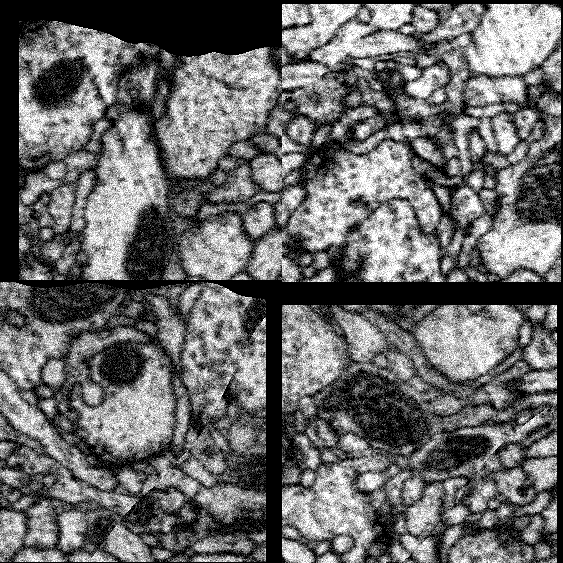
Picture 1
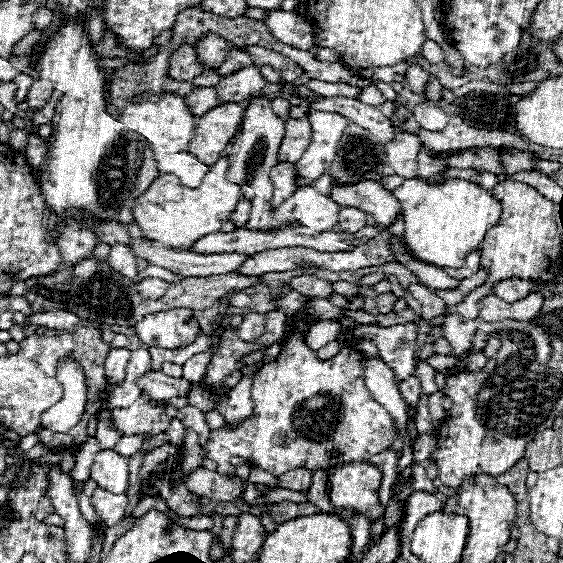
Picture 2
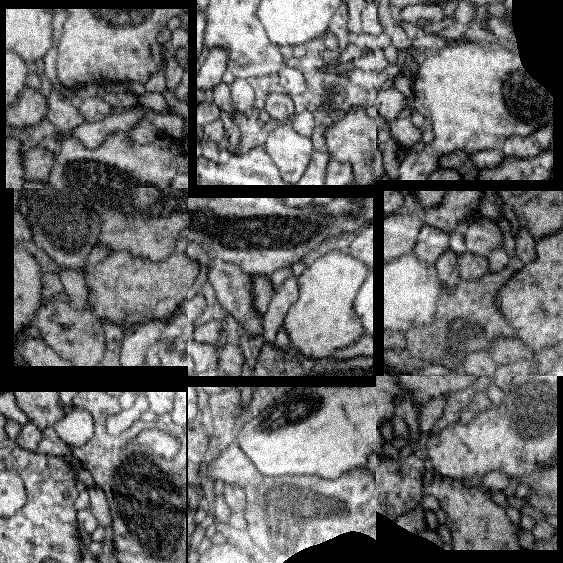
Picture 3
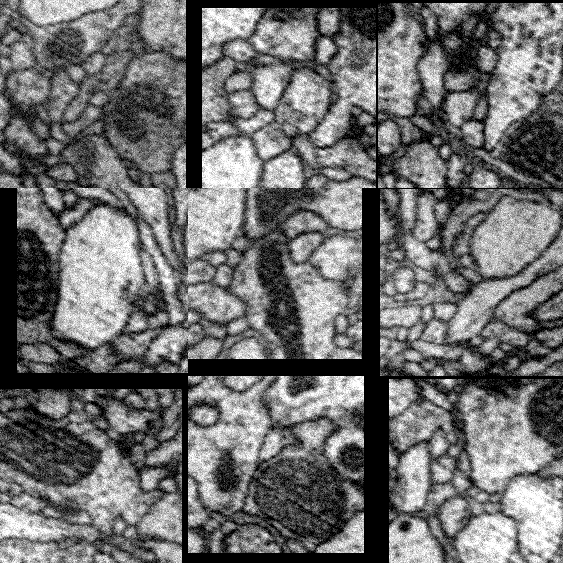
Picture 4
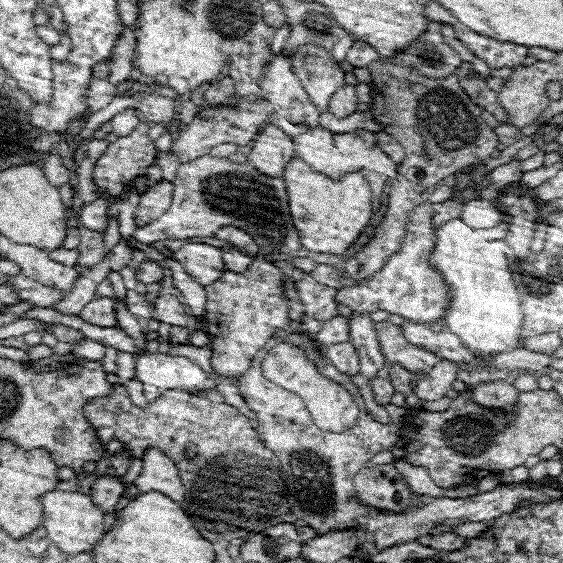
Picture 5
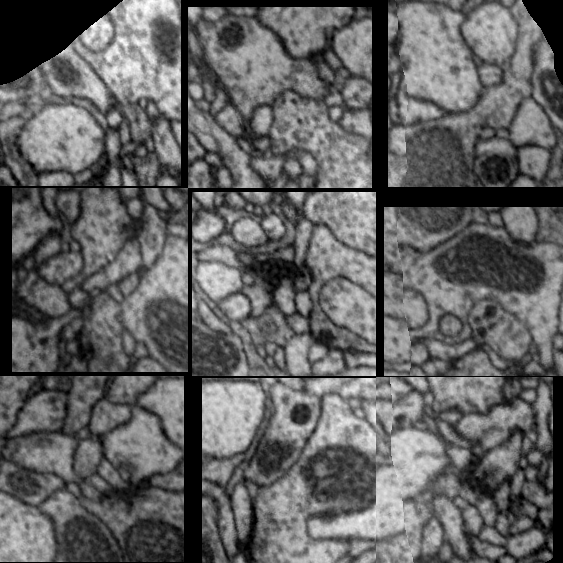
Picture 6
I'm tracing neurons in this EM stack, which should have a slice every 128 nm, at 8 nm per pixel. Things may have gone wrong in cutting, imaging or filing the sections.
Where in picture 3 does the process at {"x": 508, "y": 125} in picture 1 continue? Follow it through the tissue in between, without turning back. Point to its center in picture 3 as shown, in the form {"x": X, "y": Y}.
{"x": 231, "y": 21}

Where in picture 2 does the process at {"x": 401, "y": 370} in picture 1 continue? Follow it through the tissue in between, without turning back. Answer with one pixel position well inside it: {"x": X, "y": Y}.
{"x": 123, "y": 259}

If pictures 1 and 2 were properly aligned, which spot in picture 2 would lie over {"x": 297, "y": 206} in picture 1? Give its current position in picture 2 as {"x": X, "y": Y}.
{"x": 251, "y": 419}

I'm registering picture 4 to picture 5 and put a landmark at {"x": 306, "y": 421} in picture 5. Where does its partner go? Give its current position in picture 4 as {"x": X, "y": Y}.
{"x": 230, "y": 422}

